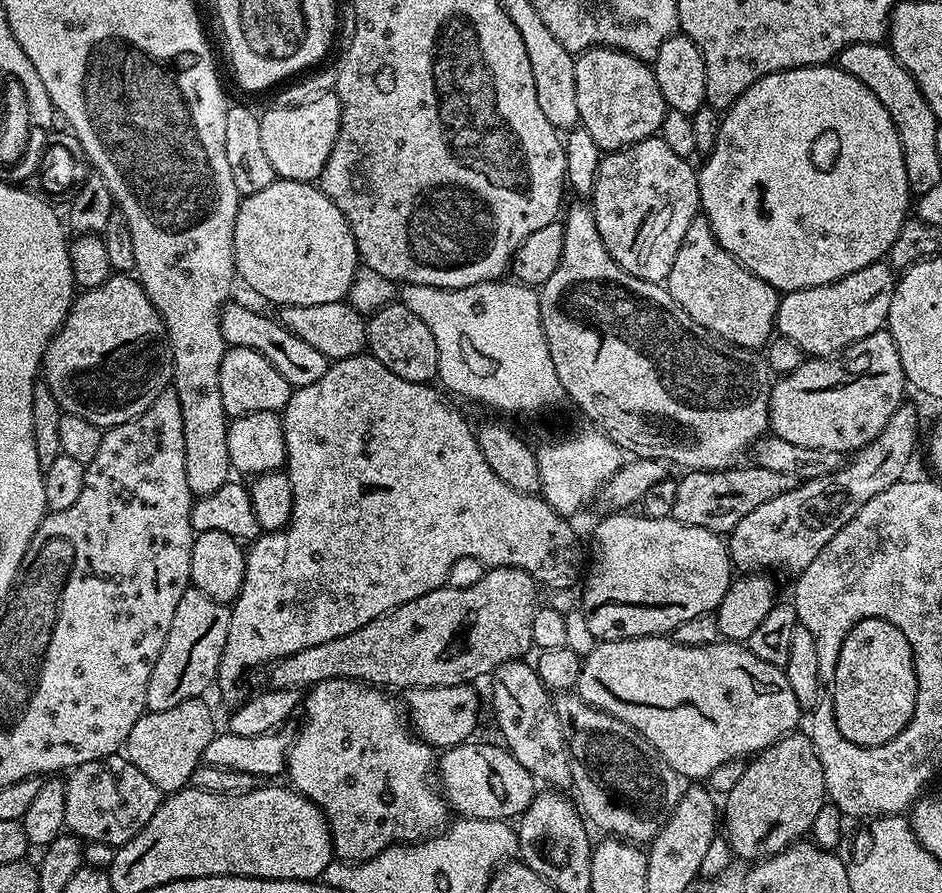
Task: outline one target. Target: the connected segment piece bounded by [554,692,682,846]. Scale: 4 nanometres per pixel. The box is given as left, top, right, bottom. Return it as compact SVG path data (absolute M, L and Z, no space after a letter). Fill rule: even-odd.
M561 692L555 697L558 722L572 755L572 788L576 792L578 808L593 829L601 828L604 834L629 841L637 846L651 845L660 833L660 827L669 820L682 795L682 780L662 758L658 749L638 730L626 722L606 714L601 708L590 706L579 694Z

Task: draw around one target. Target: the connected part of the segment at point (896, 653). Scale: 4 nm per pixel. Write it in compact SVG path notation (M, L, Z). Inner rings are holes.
M863 619L856 623L843 640L830 691L835 721L838 722L839 732L847 741L860 747L872 747L892 741L898 733L903 732L913 716L917 702L917 674L912 647L902 630L885 619Z

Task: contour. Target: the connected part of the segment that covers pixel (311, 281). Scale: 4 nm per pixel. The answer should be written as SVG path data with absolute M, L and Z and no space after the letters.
M302 180L272 181L266 190L243 197L234 222L232 249L237 277L245 280L264 300L275 306L318 306L318 302L338 302L349 295L362 261L354 234L338 206L326 198L315 183Z

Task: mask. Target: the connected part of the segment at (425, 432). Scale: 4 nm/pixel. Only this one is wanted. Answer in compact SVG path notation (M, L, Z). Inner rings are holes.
M361 354L329 363L326 374L322 374L318 382L310 382L310 386L302 386L293 391L288 404L282 409L282 423L286 442L284 458L294 506L286 527L257 536L251 541L244 557L244 585L230 605L230 630L226 634L226 646L222 650L216 671L218 688L220 684L226 699L237 699L236 687L251 668L263 669L290 654L298 654L298 650L322 646L322 642L330 642L330 638L342 638L342 634L354 634L358 626L366 626L366 622L414 598L422 598L422 594L430 594L435 588L445 587L450 566L454 566L458 558L478 558L488 568L526 570L526 574L530 574L537 585L543 587L544 584L548 588L572 588L575 584L577 587L586 568L586 548L585 545L584 548L580 545L575 530L568 525L571 523L559 516L544 501L543 496L519 492L514 490L514 486L506 486L506 482L502 482L502 478L498 478L494 470L490 470L486 458L482 458L473 425L464 421L463 414L447 400L449 397L439 387L432 387L436 386L431 383L406 382L406 378L398 378L398 374L386 370L386 366L382 366L382 362L378 362L370 354Z

